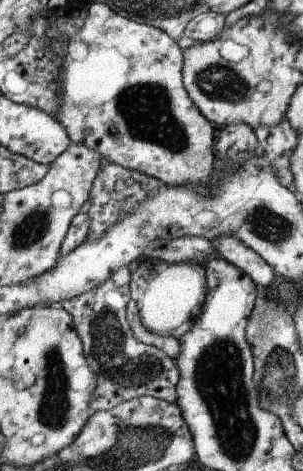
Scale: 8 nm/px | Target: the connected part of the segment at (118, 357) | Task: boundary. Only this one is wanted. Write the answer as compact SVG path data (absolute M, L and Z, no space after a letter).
M124 266L114 272L108 282L59 305L72 315L76 334L84 345L84 354L87 354L98 376L98 386L90 402L90 408L95 412L114 410L122 402L142 396L156 397L169 403L176 403L179 398L181 374L176 361L162 349L140 342L127 318L127 306L132 299L131 269Z

